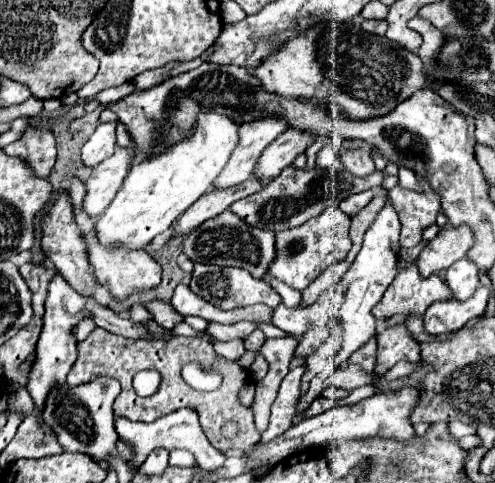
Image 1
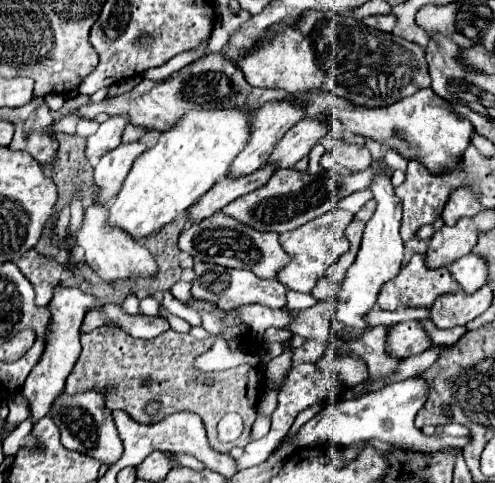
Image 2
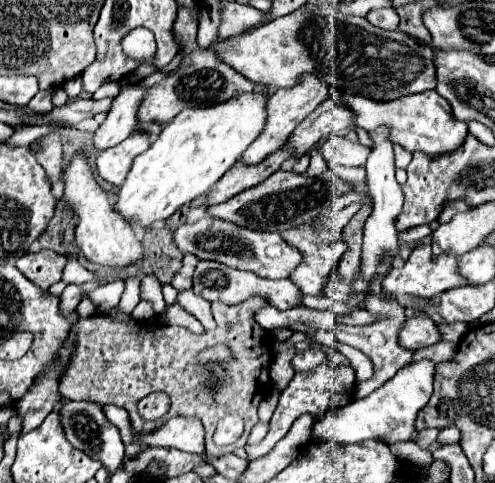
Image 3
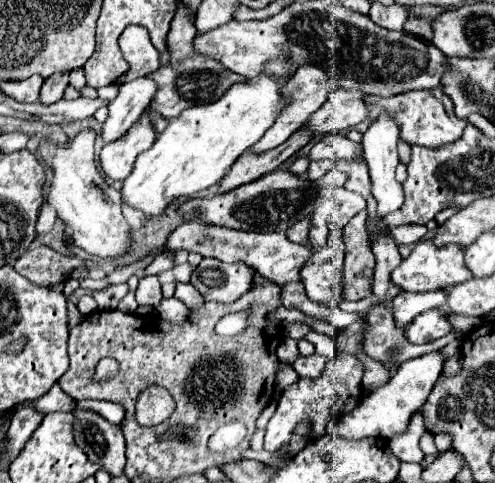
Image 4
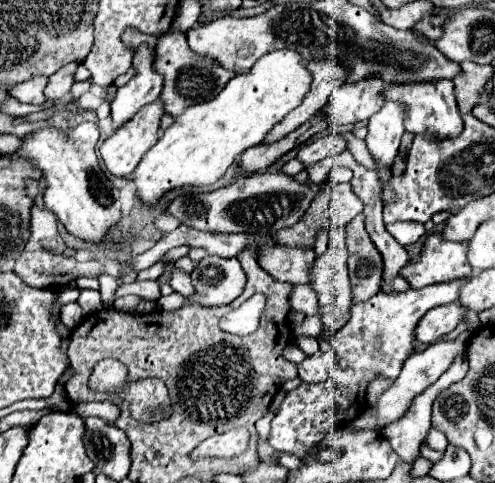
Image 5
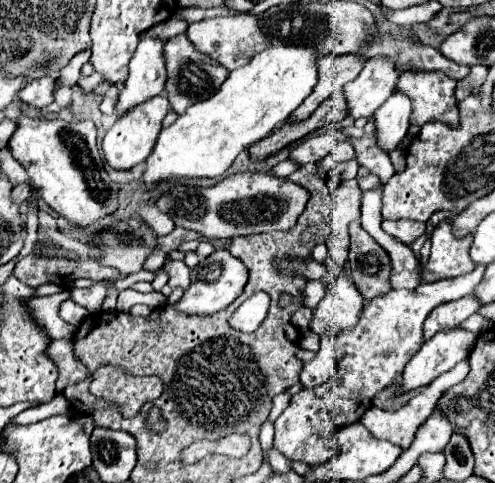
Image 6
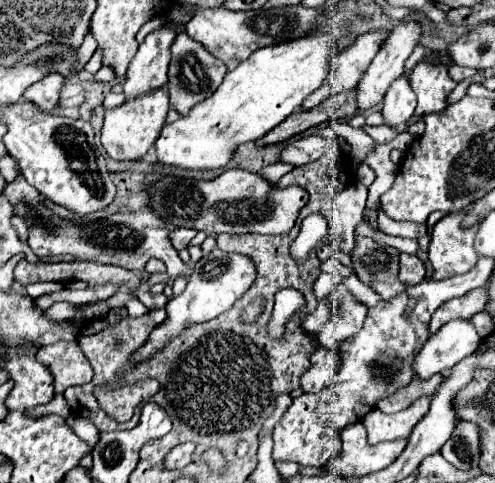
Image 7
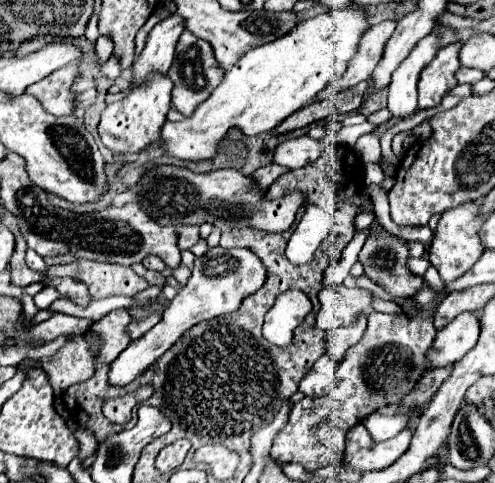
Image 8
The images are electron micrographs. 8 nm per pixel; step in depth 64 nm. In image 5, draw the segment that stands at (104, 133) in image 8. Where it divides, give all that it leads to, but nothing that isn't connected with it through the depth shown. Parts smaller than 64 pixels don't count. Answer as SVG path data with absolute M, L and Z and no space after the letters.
M158 98L150 104L146 104L144 108L140 108L136 112L136 116L132 116L132 120L124 122L120 128L114 130L114 134L110 138L104 140L104 144L100 146L100 154L102 154L102 160L104 160L106 168L114 176L132 174L134 168L140 164L142 156L158 142L158 138L160 138L160 118L162 116L164 116L164 102Z

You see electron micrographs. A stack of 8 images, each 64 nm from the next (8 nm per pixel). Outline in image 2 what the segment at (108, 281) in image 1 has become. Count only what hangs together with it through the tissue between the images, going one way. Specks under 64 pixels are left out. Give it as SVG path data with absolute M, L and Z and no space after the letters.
M92 200L90 204L84 206L84 226L78 230L78 246L84 252L84 260L90 268L98 272L102 280L120 280L120 278L130 278L130 276L150 276L156 274L156 262L152 254L146 250L142 242L136 242L128 232L122 228L116 228L108 222L108 204L98 204Z

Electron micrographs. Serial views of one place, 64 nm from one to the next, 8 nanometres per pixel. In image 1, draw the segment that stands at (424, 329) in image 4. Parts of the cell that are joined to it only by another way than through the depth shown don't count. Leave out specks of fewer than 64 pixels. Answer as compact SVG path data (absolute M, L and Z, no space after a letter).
M390 326L378 334L378 364L376 374L384 374L400 360L420 360L420 342L408 332L406 326Z

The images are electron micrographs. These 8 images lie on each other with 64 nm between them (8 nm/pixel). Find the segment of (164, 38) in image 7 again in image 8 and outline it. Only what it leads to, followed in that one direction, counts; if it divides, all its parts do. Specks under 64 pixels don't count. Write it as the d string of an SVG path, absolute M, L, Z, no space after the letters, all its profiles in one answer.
M170 14L168 18L164 18L160 24L152 28L152 32L148 34L146 48L134 60L132 84L142 84L152 70L158 72L170 70L178 38L182 36L184 30L186 30L184 18L180 14Z

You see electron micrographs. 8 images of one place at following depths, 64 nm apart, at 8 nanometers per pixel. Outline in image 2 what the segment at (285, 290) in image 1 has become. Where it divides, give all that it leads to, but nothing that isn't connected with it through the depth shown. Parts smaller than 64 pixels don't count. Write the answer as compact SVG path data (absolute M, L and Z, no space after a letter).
M298 292L288 294L288 310L304 310L304 308L314 306L317 302L312 294L298 294Z

